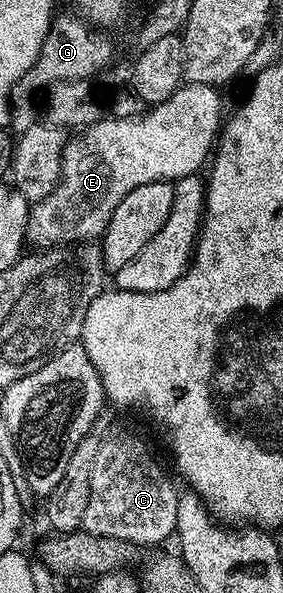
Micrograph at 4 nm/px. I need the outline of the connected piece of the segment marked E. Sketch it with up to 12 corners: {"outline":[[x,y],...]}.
{"outline":[[187,81],[63,144],[26,242],[98,240],[125,193],[196,174],[224,115]]}

